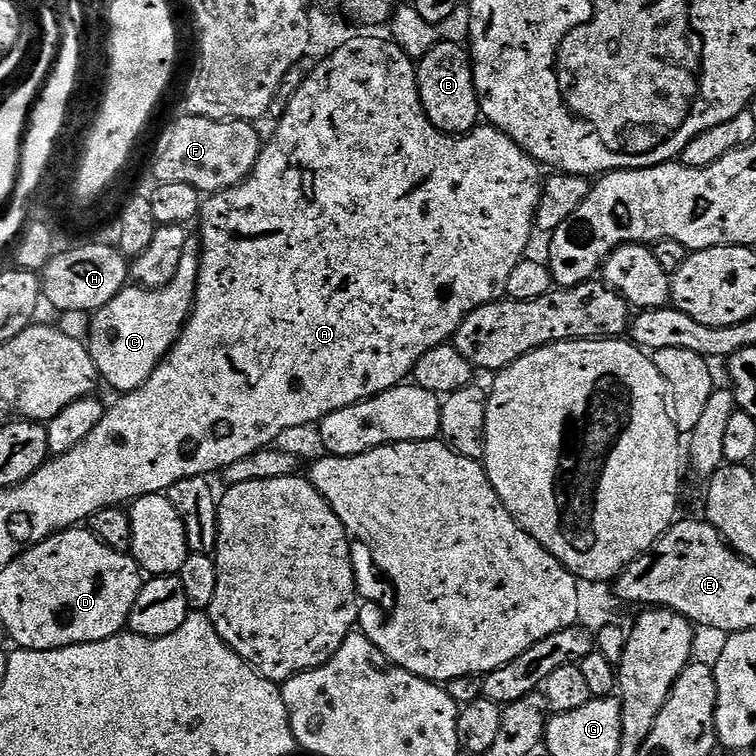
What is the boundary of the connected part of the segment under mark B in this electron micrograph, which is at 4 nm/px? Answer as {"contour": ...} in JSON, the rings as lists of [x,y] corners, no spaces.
{"contour":[[[440,41],[417,63],[416,81],[423,109],[431,124],[448,136],[465,136],[477,127],[481,117],[480,101],[471,66],[471,55],[461,44]]]}

